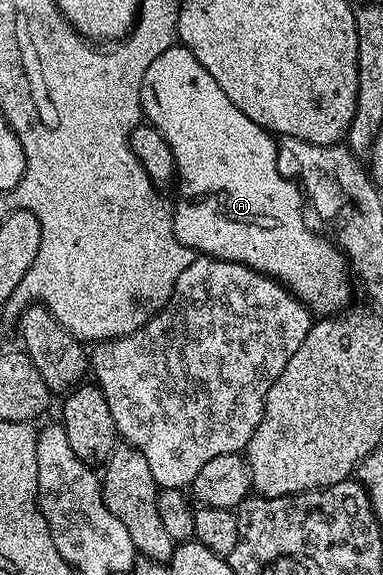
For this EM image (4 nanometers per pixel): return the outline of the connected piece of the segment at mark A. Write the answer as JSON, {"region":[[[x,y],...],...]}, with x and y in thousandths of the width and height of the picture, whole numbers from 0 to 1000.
{"region":[[[473,78],[441,82],[386,113],[366,176],[379,212],[439,245],[439,259],[449,259],[460,280],[465,348],[449,353],[449,372],[454,403],[470,421],[520,445],[648,461],[684,478],[723,485],[822,550],[885,546],[914,520],[919,473],[909,452],[864,417],[859,423],[846,410],[799,395],[804,367],[794,358],[794,334],[765,310],[739,304],[726,292],[718,237],[668,217],[658,203],[637,203],[637,197],[595,176],[595,162],[564,148],[564,134]]]}

